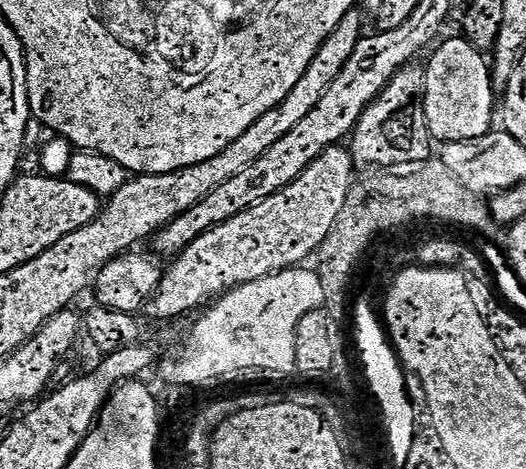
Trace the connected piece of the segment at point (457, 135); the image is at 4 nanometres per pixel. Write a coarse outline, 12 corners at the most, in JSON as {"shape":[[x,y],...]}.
{"shape":[[466,38],[434,47],[421,91],[443,144],[493,130],[493,70]]}

